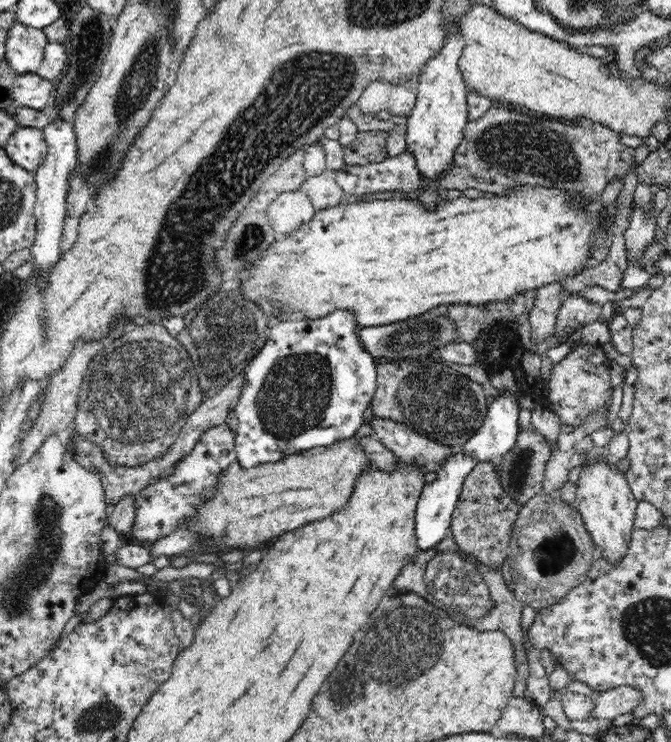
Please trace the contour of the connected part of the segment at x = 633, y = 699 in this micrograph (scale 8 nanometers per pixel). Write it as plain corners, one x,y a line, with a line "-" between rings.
618,687
606,692
595,695
594,710
592,710
593,718
602,718
613,720
620,714
632,712
636,708
636,704
640,704
640,691
636,687

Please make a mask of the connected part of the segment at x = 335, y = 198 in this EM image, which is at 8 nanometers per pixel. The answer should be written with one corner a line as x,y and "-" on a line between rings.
328,168
322,174
307,177
303,182
302,191
310,197
316,210
340,204
342,196
346,195
336,182
335,171

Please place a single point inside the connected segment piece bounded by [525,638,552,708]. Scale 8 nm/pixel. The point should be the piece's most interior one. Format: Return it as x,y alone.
538,689

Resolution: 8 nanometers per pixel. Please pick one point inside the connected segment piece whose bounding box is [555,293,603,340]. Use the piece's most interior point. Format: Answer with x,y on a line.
575,312

